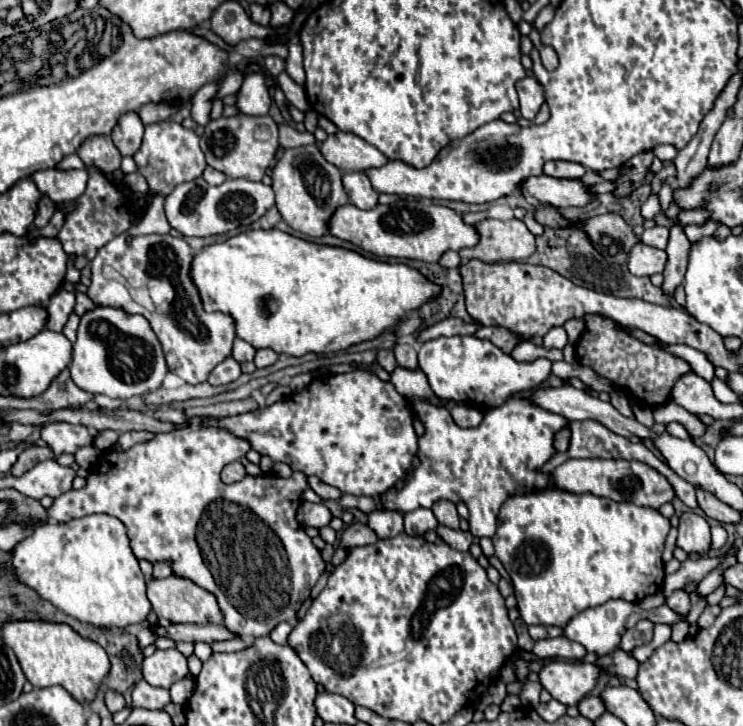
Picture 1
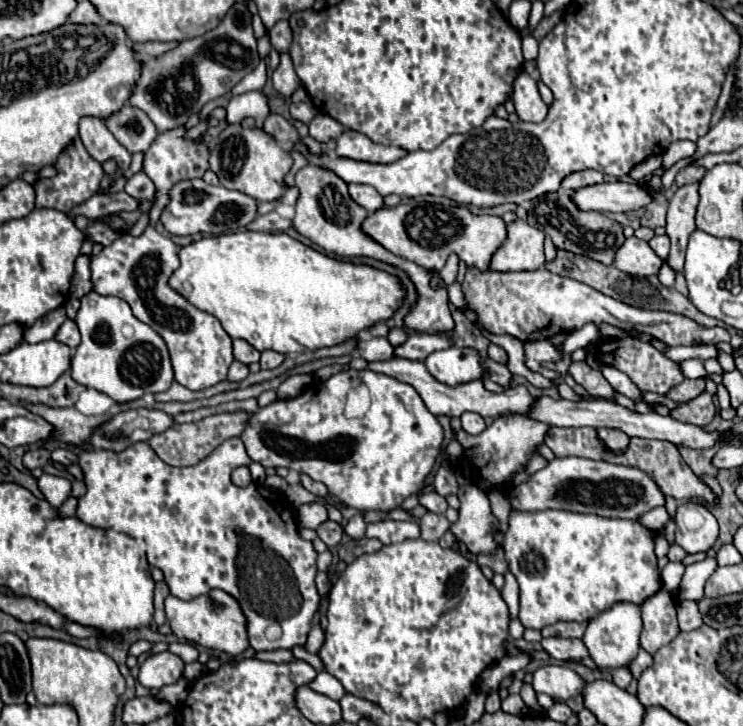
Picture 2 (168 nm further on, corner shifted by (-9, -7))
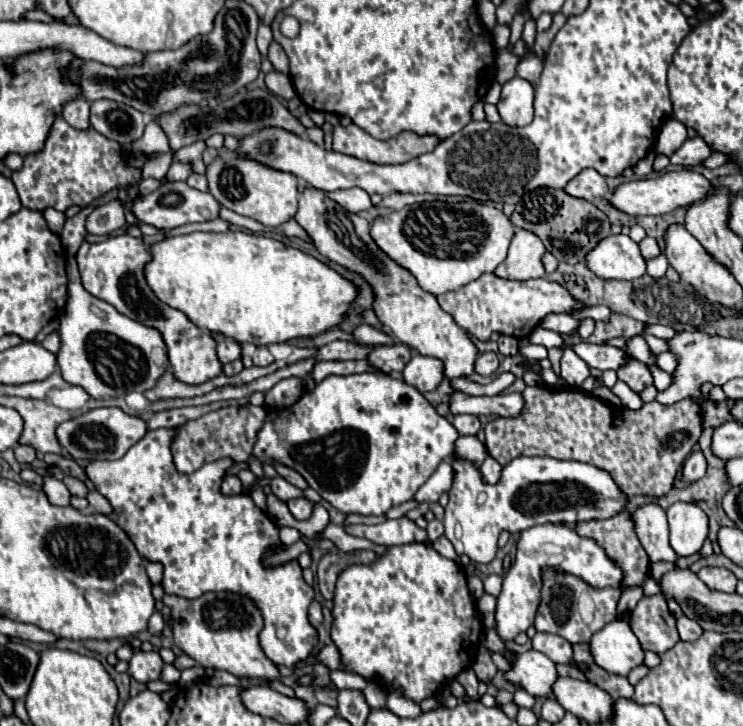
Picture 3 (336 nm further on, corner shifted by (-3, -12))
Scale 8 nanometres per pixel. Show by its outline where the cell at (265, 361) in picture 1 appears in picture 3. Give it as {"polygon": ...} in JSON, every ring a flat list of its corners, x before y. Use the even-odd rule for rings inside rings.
{"polygon":[[265,346,255,348,251,358,253,358,253,364,255,364,255,366,269,366,269,364,275,360,275,358,271,356,271,352,269,352]]}

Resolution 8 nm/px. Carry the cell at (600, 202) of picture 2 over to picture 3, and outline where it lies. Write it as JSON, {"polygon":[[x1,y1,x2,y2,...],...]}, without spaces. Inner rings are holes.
{"polygon":[[681,170,681,172,667,172,657,178,643,178,643,180,631,180,631,182,619,184,611,192,607,202,619,212,625,212,629,216,657,216,657,214,667,214,679,206,693,204,703,196,707,196,707,192,711,190,713,190,711,182,701,174,693,170]]}

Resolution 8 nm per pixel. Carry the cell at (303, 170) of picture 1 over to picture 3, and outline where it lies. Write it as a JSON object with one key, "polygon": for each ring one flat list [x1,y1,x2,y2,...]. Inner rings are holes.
{"polygon":[[307,186,299,196,299,210,295,220,309,234,321,256,361,274,375,288,373,310,383,326,391,330,391,336,423,356,441,358,445,364,445,376,449,378,469,376,473,372,477,348,469,340,467,332,463,332,463,328,459,328,455,320,441,310,433,294,423,292,417,280,405,268,395,264,385,252,379,250,379,246,369,236,369,222,365,218,343,210,323,190]]}

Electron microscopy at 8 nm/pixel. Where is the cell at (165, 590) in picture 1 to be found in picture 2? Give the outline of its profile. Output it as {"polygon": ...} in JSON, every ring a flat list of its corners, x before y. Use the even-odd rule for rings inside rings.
{"polygon":[[213,589,207,595,199,595,191,601,181,601,169,595,165,599,165,613,167,613,167,623,171,625,173,633,179,639,207,647,215,653,225,653,229,657,235,657,249,647,249,637,245,631,245,615,239,603,221,589]]}

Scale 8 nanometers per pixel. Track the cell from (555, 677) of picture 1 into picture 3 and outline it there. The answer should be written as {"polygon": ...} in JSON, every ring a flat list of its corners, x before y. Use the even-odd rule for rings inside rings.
{"polygon":[[529,650,515,658,511,670,505,672,505,678,513,684,523,686,535,698,551,698,553,684,559,678,555,664,537,650]]}

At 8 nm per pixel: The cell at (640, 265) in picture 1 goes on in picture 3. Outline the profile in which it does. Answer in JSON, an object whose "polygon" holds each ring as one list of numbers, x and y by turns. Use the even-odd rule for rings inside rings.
{"polygon":[[611,234,587,256,587,266,605,280,635,280,645,274,645,258,639,246,625,234]]}

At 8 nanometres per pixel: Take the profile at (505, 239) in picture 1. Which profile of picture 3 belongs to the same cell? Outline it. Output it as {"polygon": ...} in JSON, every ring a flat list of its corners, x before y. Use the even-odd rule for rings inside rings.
{"polygon":[[517,228,513,244,503,264,495,268,495,276,507,280,529,280,545,276,541,256,545,254,543,242,529,230]]}

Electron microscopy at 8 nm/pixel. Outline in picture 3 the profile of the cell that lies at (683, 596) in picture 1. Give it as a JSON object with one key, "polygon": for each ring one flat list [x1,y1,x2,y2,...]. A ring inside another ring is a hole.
{"polygon":[[685,614,677,618,677,630,679,630,679,636,681,636,683,640,697,640,697,638,703,634,701,626,699,626,695,620,687,618]]}

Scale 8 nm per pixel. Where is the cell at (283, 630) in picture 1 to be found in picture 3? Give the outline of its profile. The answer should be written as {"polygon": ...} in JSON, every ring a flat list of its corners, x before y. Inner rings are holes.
{"polygon":[[333,670,331,674,331,682,339,688,339,690,363,690,367,686,367,682,361,676,355,676,351,672,343,672,343,670]]}

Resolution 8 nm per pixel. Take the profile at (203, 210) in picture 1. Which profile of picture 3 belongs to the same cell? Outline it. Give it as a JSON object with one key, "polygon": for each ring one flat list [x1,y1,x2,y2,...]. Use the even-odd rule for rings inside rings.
{"polygon":[[187,182,163,184,155,192,147,194,145,198,137,198,133,202,133,214,143,224,151,224,157,230,173,230,173,228,193,224,193,222,209,222,209,220,219,218,219,210,221,210,221,204,215,200,215,196,211,196,209,192,191,188]]}

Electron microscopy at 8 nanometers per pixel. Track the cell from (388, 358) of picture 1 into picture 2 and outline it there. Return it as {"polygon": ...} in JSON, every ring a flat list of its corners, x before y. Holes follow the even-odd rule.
{"polygon":[[371,337,367,341,357,341,357,351,365,361,383,361,393,357,393,347,385,337]]}

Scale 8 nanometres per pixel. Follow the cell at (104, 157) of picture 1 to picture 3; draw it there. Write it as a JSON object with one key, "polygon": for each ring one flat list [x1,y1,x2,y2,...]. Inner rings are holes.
{"polygon":[[79,98,79,100,71,100,71,104,65,104,63,106,63,112,61,112,63,120,77,128,77,130,89,130,89,102]]}

